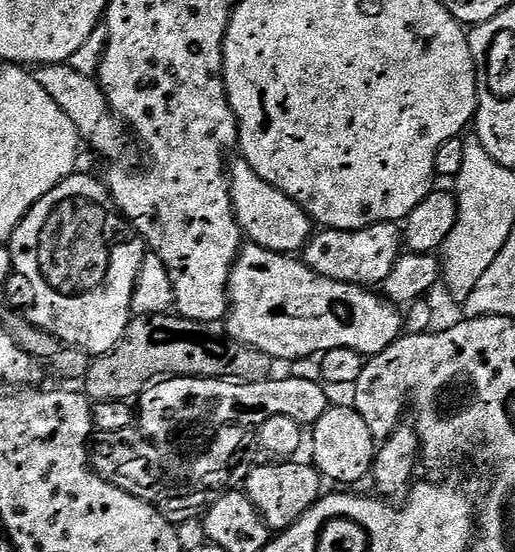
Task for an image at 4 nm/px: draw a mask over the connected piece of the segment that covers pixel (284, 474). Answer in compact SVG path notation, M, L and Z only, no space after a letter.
M271 461L261 465L251 466L251 471L246 475L245 495L250 498L252 505L264 517L264 521L270 526L271 532L281 533L287 531L291 525L323 494L323 476L319 475L317 467L306 463L294 463L298 461Z

